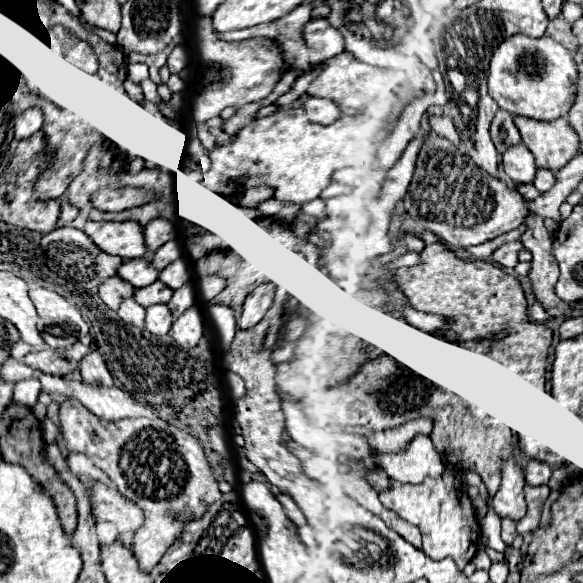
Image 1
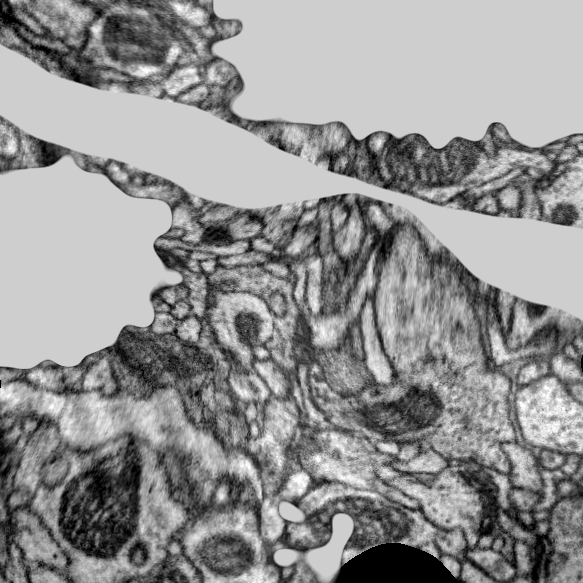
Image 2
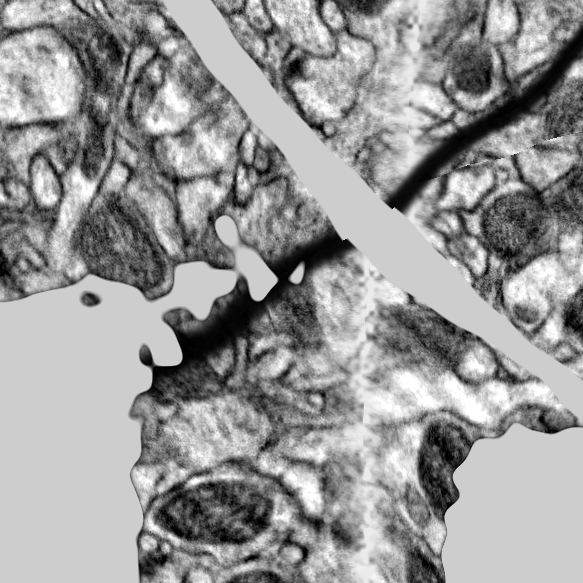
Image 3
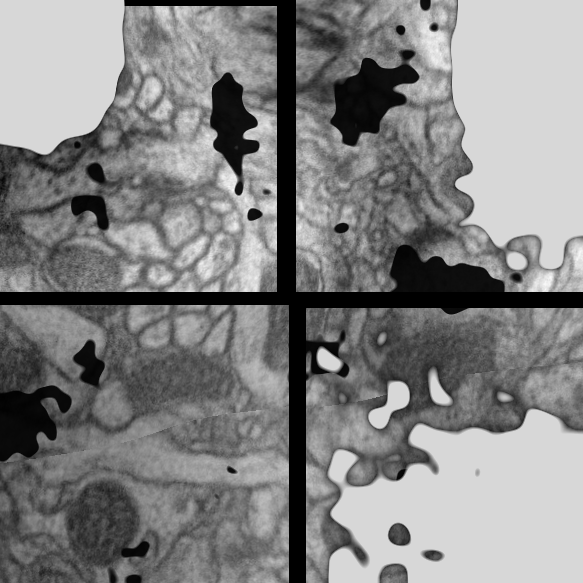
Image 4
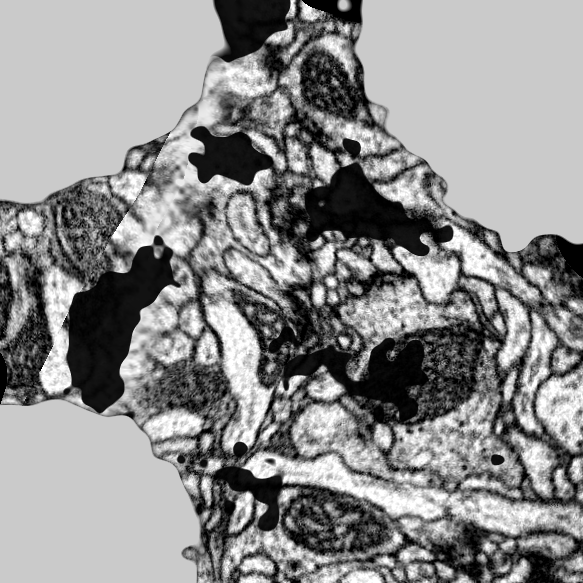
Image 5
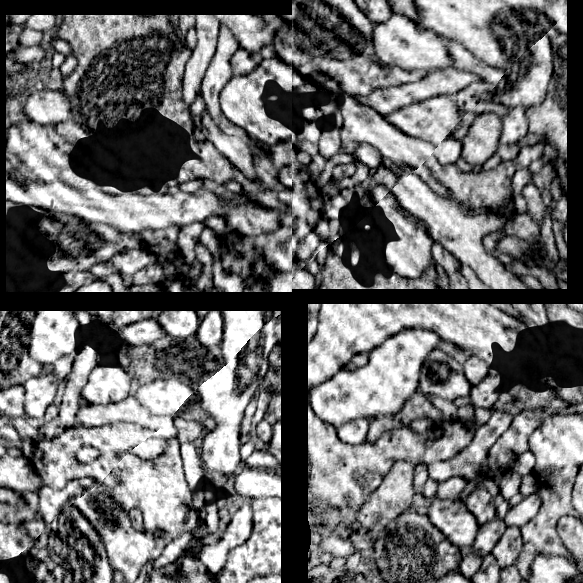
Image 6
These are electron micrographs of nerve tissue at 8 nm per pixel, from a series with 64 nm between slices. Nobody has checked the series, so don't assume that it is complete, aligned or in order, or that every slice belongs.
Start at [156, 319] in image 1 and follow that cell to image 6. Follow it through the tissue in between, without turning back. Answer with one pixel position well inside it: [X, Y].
[179, 322]

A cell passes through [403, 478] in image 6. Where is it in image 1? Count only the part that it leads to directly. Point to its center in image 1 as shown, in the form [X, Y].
[16, 208]

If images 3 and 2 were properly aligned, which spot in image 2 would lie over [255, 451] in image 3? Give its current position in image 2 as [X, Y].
[312, 472]

